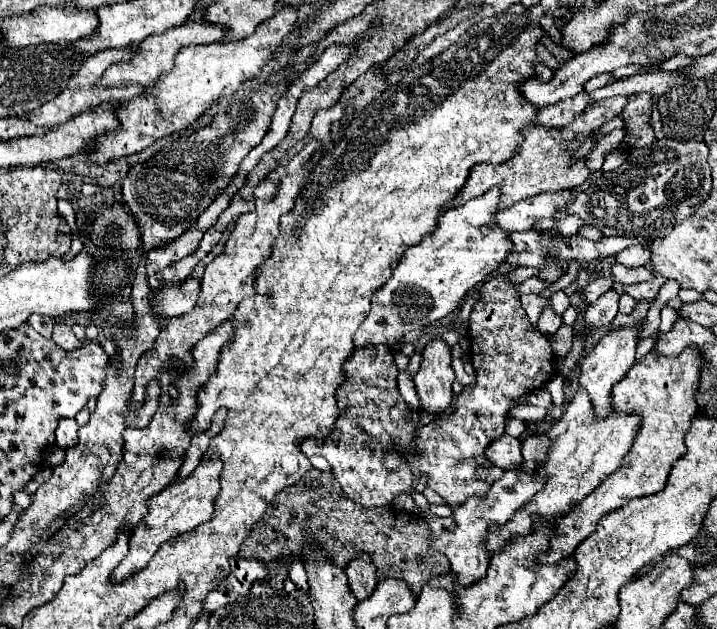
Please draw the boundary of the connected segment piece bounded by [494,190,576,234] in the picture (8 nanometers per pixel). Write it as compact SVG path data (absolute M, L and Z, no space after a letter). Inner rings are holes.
M576 190L542 192L538 196L532 196L532 198L526 198L522 202L514 204L508 210L498 212L494 222L504 232L510 232L510 234L530 230L538 218L552 218L556 208L570 204L574 198L576 198Z

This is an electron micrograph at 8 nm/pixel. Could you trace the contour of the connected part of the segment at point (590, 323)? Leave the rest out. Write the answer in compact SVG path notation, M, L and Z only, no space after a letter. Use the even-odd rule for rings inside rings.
M610 290L602 298L598 298L592 306L588 306L584 312L584 330L592 332L610 326L610 322L618 314L618 298L620 294Z

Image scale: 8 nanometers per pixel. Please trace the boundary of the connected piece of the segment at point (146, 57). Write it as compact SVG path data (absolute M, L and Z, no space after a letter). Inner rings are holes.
M182 24L182 26L176 26L166 30L166 32L158 35L152 35L144 39L138 45L138 51L130 60L126 62L118 62L118 64L112 64L102 80L98 80L96 86L100 88L116 88L116 86L122 86L122 84L140 84L140 86L150 86L152 82L156 82L162 74L170 72L172 66L174 66L174 56L176 52L182 48L182 46L190 45L202 45L212 44L212 42L218 42L222 40L222 28L214 26L214 24Z

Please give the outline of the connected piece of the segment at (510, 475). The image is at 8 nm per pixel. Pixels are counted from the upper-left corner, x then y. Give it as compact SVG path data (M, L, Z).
M506 470L502 474L502 480L496 480L490 486L490 492L486 496L470 496L470 500L466 500L466 504L462 504L462 508L456 508L454 514L448 518L434 516L432 512L420 512L420 516L430 526L432 548L446 554L446 558L450 562L450 572L454 574L458 586L470 586L470 584L482 580L482 576L486 576L486 568L490 562L490 556L486 556L488 552L484 546L486 528L492 522L506 524L510 520L510 516L514 516L514 512L518 508L522 508L522 504L526 504L526 500L530 500L538 490L542 490L542 486L544 486L542 476L536 476L532 472Z

